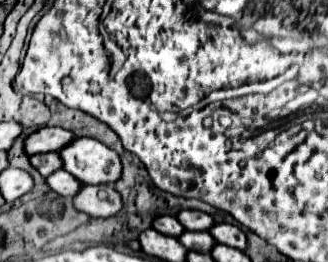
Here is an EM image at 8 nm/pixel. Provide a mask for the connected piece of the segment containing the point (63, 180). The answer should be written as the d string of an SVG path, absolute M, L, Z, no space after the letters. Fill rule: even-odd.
M63 169L55 171L55 173L49 175L45 181L47 181L47 185L49 185L55 193L59 193L59 195L63 195L63 197L73 197L75 191L79 191L79 187L81 187L81 183L79 183L73 175L69 175L67 171L63 171Z

